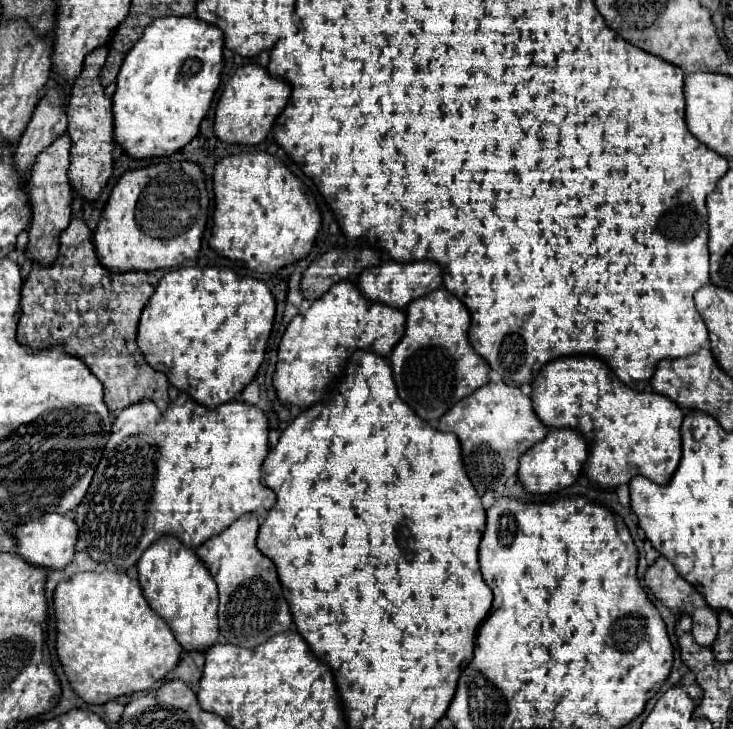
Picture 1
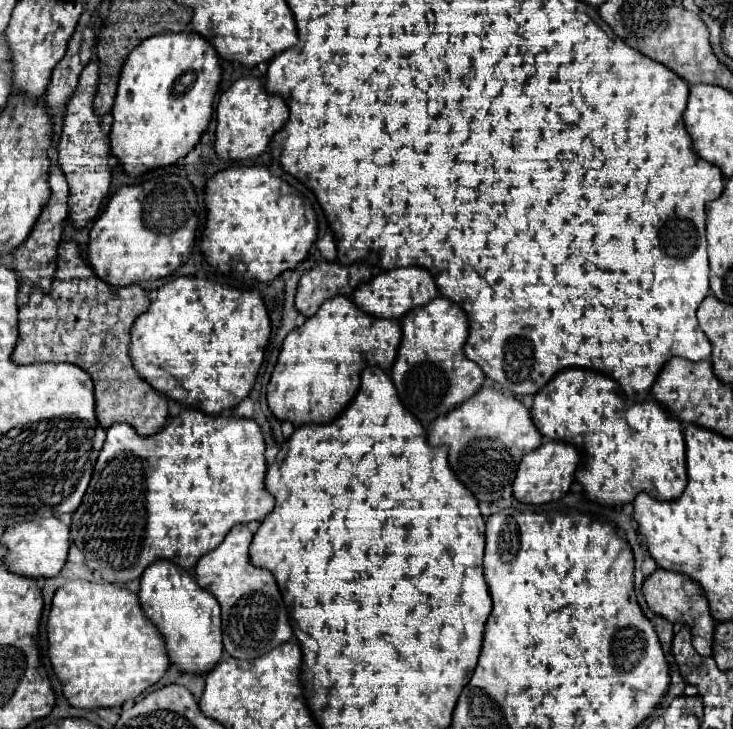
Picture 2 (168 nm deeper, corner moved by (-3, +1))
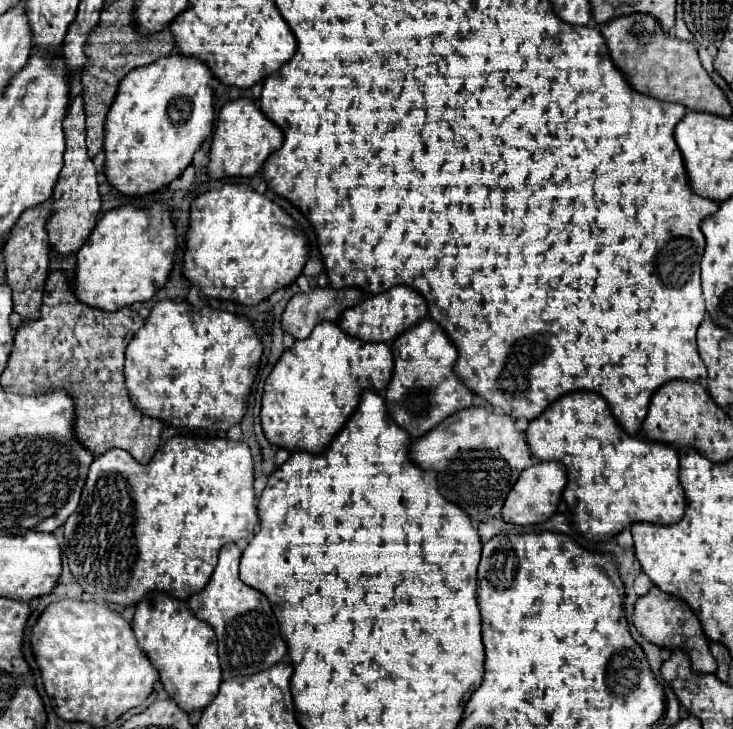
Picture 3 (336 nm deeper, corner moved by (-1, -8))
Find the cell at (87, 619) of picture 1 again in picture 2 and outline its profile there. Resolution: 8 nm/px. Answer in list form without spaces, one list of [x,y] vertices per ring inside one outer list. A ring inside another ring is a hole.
[[[80,579],[66,581],[54,593],[46,633],[48,657],[58,681],[62,683],[62,693],[68,699],[68,703],[78,709],[118,707],[128,699],[136,699],[148,687],[156,685],[170,665],[160,631],[144,617],[138,597],[126,587]]]

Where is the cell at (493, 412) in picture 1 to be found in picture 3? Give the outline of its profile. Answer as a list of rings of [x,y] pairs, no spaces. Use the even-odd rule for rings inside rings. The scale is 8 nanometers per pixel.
[[[470,406],[466,410],[460,410],[458,414],[452,414],[444,422],[440,422],[434,430],[424,434],[410,446],[410,458],[422,470],[436,470],[440,494],[452,504],[460,506],[472,520],[488,520],[488,518],[500,516],[504,500],[520,476],[518,472],[534,464],[524,432],[516,430],[514,420],[508,414],[496,414],[484,406]],[[504,460],[512,468],[510,474],[506,474],[504,470]]]

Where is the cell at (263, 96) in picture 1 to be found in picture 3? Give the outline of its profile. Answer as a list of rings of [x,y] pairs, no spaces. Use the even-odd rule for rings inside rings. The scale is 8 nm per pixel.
[[[238,98],[234,102],[228,102],[222,106],[212,138],[210,148],[210,164],[208,174],[210,178],[228,178],[228,176],[254,176],[264,160],[280,148],[284,142],[284,134],[274,122],[266,120],[262,110],[256,106],[256,102],[248,98]]]

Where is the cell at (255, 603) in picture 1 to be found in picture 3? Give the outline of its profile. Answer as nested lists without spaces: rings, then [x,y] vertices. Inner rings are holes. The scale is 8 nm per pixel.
[[[226,544],[220,550],[218,564],[208,580],[208,584],[192,594],[188,598],[190,610],[208,622],[218,638],[218,656],[220,656],[220,666],[224,678],[234,678],[234,676],[248,676],[262,672],[270,668],[272,664],[280,662],[288,646],[280,634],[278,620],[272,612],[272,606],[268,598],[244,582],[240,582],[238,576],[238,564],[240,564],[240,554],[242,550],[236,544]]]

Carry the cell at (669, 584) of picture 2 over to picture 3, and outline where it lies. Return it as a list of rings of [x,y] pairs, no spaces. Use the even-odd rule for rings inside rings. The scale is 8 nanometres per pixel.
[[[652,586],[648,594],[640,596],[636,600],[636,608],[634,608],[634,626],[638,628],[638,632],[648,638],[652,644],[658,644],[662,648],[684,648],[692,660],[692,668],[700,674],[708,674],[716,670],[716,662],[708,650],[708,638],[702,632],[700,620],[696,618],[694,610],[684,604],[680,604],[680,600],[672,594],[662,592],[658,586]]]

